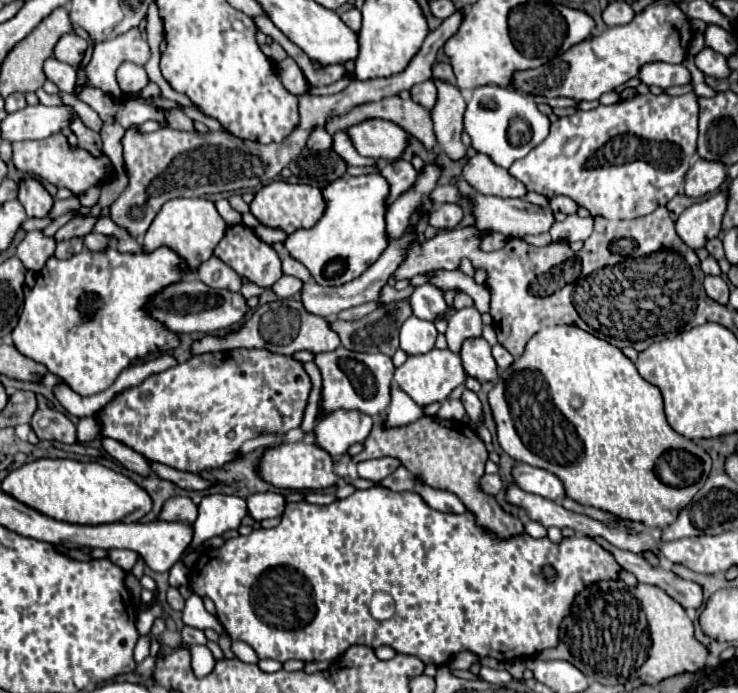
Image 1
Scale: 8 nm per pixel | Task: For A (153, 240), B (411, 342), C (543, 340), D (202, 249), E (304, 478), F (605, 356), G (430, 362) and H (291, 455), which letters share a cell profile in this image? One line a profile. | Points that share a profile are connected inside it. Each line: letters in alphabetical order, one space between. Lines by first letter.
A D
B
C F
E H
G

